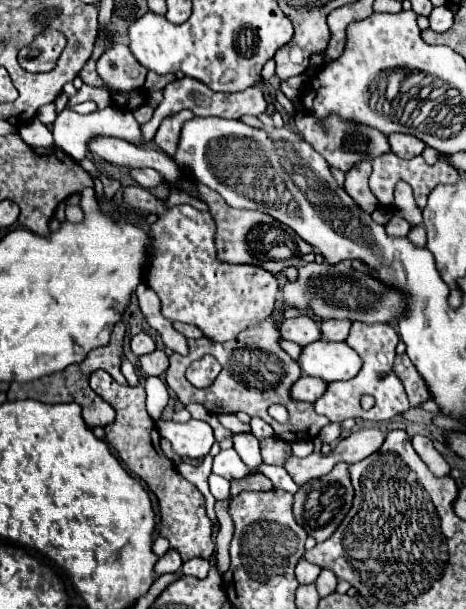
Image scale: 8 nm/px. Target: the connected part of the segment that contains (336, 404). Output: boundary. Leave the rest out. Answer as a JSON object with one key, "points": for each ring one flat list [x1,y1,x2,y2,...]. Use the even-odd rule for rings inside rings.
{"points":[[353,322,345,342,361,356,363,366,361,366,359,374,347,382,329,382,325,394,313,404,315,412,327,416,331,422,343,422,347,418,379,422,379,420,389,420,389,418,409,410,409,400,407,400,405,388,403,388,401,380,397,376,393,376,393,372,391,372,393,358,395,358,395,346,399,342,395,328,391,328,389,324],[365,394,375,398,375,406,371,410,363,410,359,404,361,396,365,396]]}

